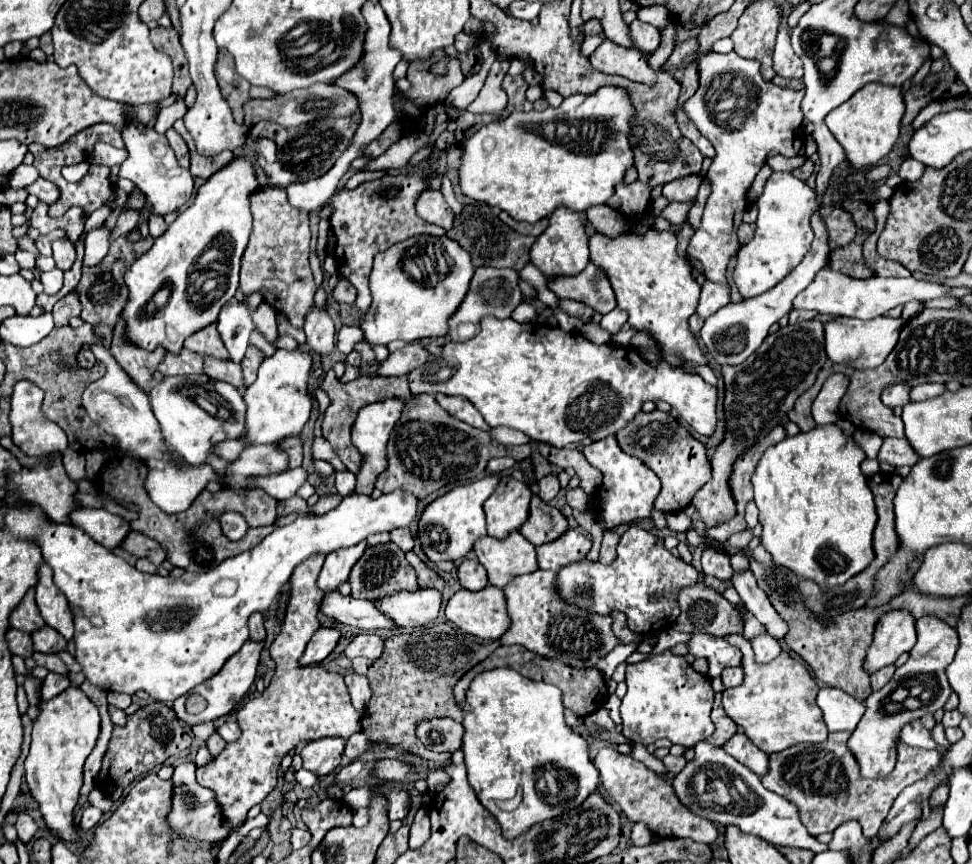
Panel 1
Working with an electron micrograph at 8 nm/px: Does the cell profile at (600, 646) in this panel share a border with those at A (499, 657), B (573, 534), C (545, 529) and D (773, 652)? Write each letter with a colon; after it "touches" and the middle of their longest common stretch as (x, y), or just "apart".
A: touches (547, 656)
B: touches (547, 569)
C: apart
D: apart

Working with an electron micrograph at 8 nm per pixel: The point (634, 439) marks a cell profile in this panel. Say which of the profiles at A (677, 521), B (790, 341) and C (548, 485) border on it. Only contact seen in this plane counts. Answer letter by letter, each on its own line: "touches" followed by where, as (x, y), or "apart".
A: touches (673, 512)
B: touches (704, 483)
C: apart

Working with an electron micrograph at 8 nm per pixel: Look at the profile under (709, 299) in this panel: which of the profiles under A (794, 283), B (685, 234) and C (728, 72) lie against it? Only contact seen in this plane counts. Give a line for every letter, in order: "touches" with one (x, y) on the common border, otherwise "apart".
A: touches (717, 310)
B: apart
C: touches (717, 283)

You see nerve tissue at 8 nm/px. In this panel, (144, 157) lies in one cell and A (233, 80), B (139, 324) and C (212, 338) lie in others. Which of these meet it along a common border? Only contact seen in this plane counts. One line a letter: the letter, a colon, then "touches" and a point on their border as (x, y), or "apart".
A: apart
B: touches (189, 202)
C: apart

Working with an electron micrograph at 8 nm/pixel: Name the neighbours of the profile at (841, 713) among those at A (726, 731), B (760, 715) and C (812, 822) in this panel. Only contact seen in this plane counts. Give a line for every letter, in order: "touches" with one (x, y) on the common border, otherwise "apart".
A: apart
B: touches (820, 710)
C: touches (840, 730)

